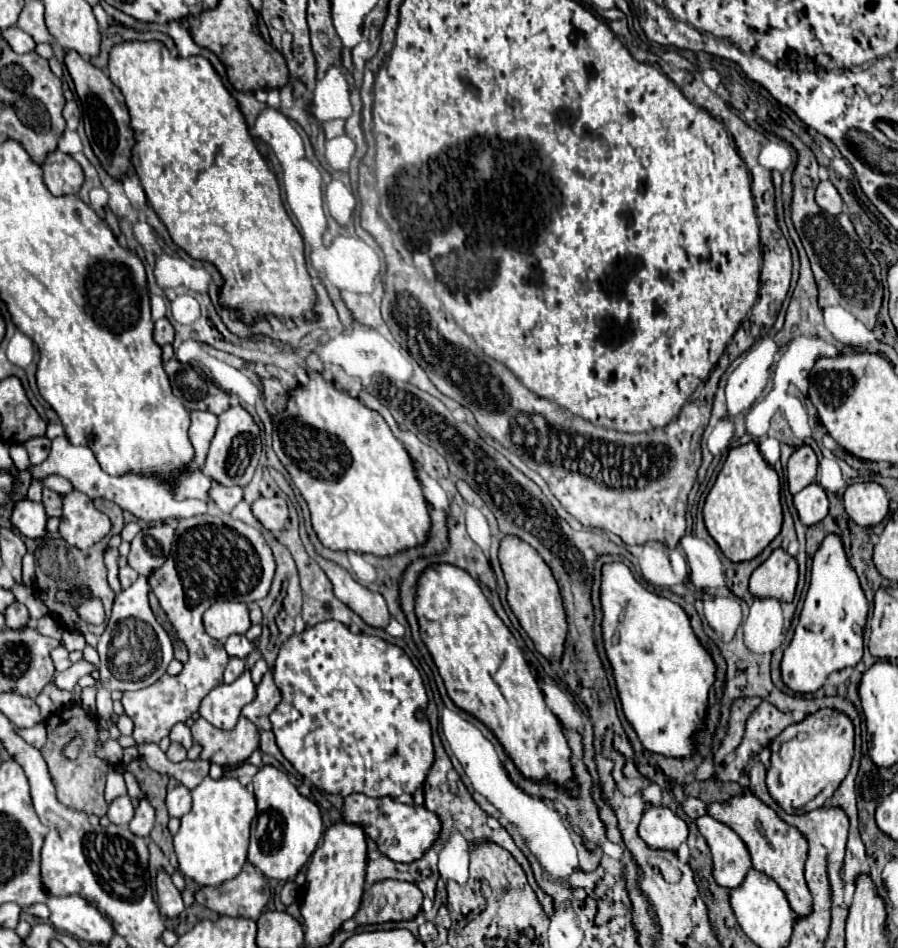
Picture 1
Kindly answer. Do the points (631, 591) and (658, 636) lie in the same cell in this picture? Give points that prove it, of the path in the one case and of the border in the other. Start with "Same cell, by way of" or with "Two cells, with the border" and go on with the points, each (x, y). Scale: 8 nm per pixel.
Same cell, by way of (648, 615)

